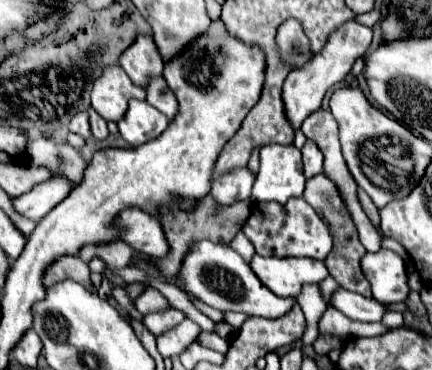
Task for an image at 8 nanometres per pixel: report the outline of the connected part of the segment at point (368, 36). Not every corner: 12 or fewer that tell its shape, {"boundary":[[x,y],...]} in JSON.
{"boundary":[[344,22],[288,74],[282,96],[296,128],[366,54],[372,28]]}

